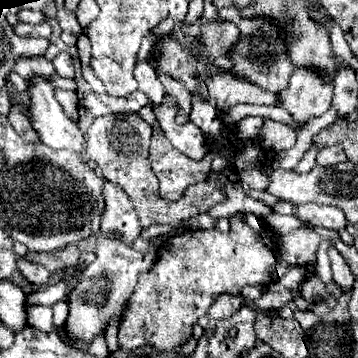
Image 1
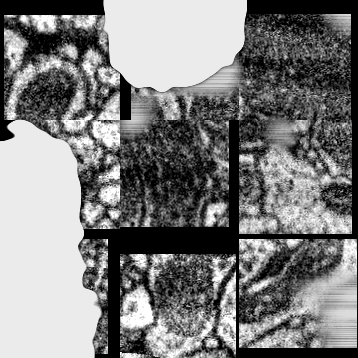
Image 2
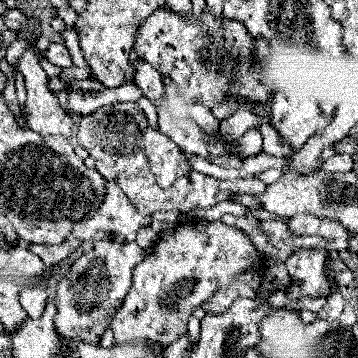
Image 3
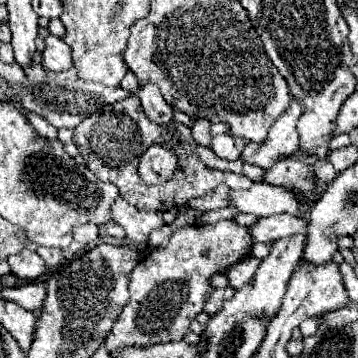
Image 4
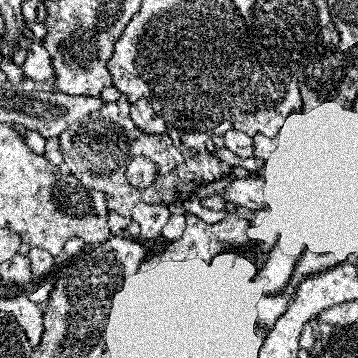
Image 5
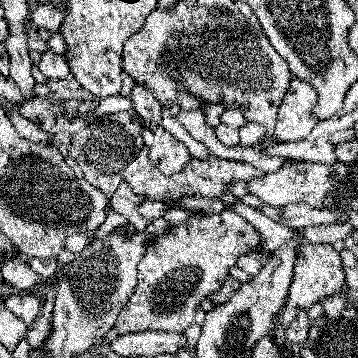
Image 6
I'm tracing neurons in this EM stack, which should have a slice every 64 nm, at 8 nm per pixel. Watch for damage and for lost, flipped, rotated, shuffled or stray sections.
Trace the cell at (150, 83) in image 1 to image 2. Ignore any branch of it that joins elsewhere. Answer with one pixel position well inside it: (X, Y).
(75, 120)

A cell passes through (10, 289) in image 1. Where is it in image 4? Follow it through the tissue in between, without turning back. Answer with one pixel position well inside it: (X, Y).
(19, 322)

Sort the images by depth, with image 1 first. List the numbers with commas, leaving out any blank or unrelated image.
1, 3, 6, 4, 5, 2

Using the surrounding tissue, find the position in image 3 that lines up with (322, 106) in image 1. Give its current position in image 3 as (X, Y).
(326, 116)

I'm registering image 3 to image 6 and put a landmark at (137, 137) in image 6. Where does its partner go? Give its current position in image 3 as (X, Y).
(143, 126)

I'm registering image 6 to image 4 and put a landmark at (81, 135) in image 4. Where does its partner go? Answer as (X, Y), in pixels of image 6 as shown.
(75, 146)

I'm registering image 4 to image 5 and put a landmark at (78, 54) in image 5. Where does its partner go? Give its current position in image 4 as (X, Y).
(89, 47)

